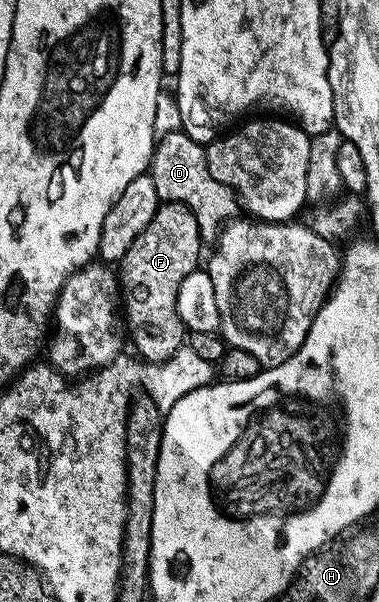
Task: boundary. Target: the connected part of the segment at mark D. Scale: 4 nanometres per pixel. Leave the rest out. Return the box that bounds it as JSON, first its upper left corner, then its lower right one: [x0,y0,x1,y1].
[147,130,239,242]

